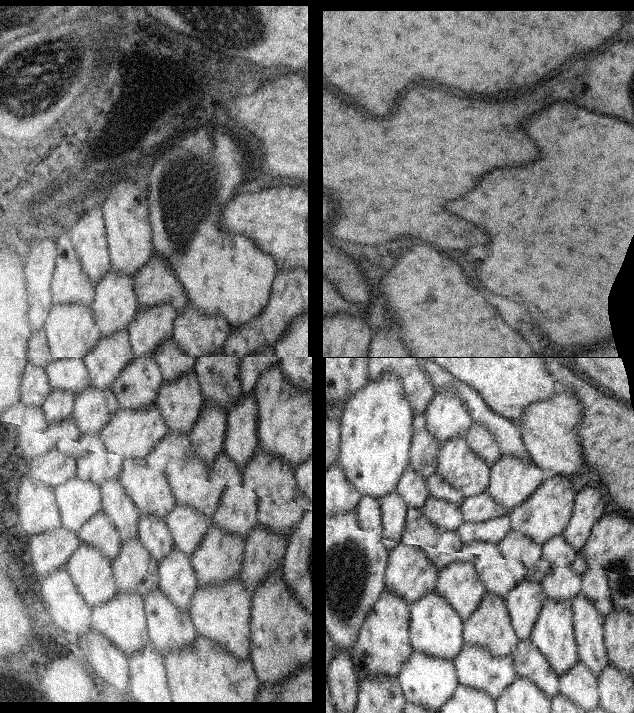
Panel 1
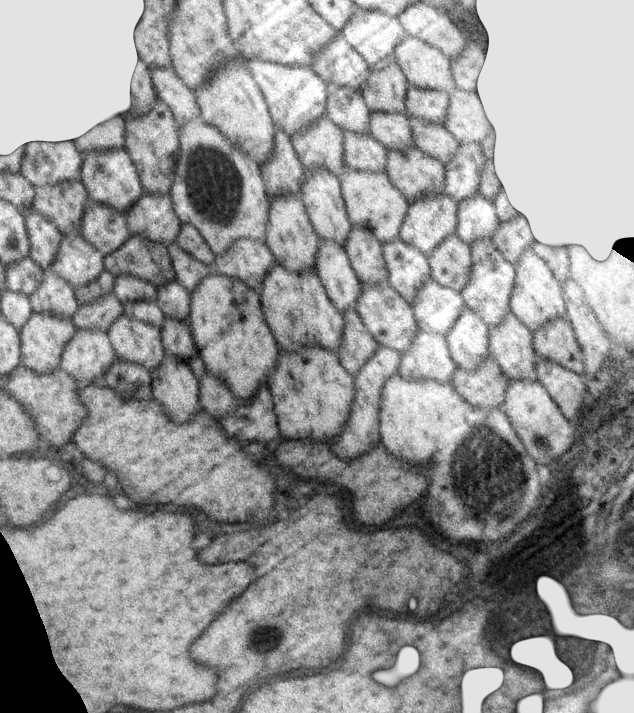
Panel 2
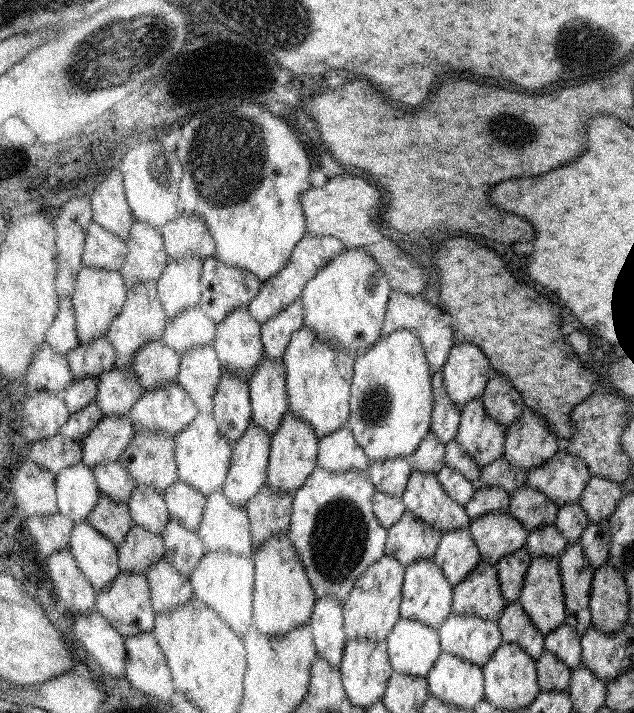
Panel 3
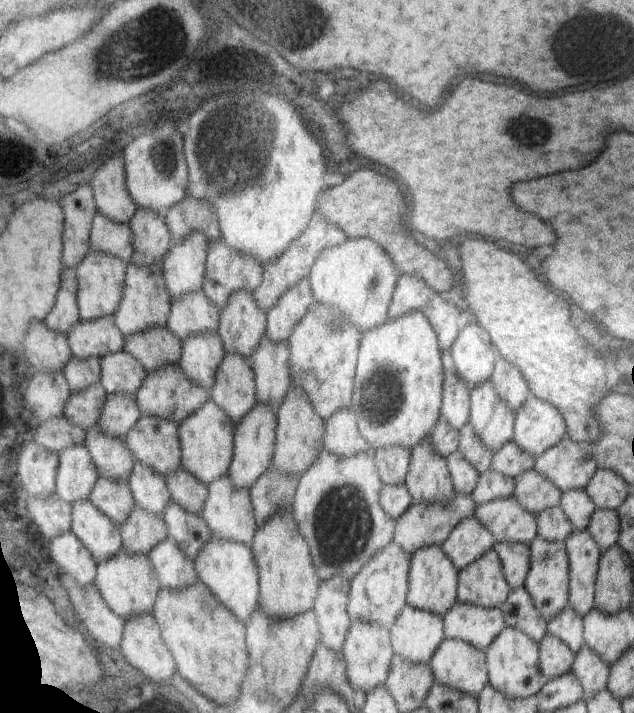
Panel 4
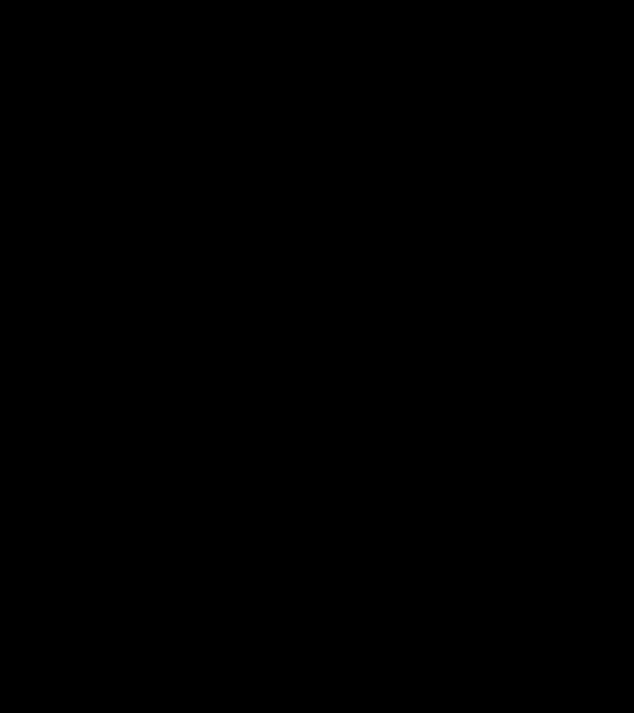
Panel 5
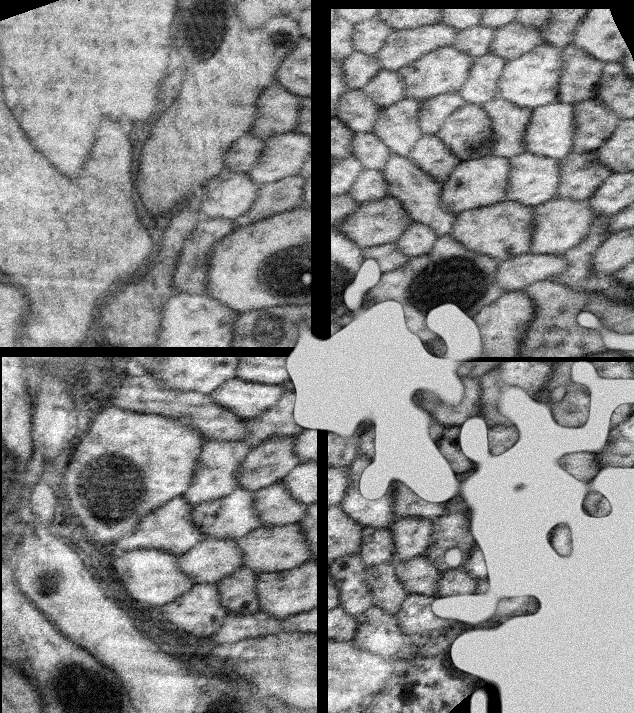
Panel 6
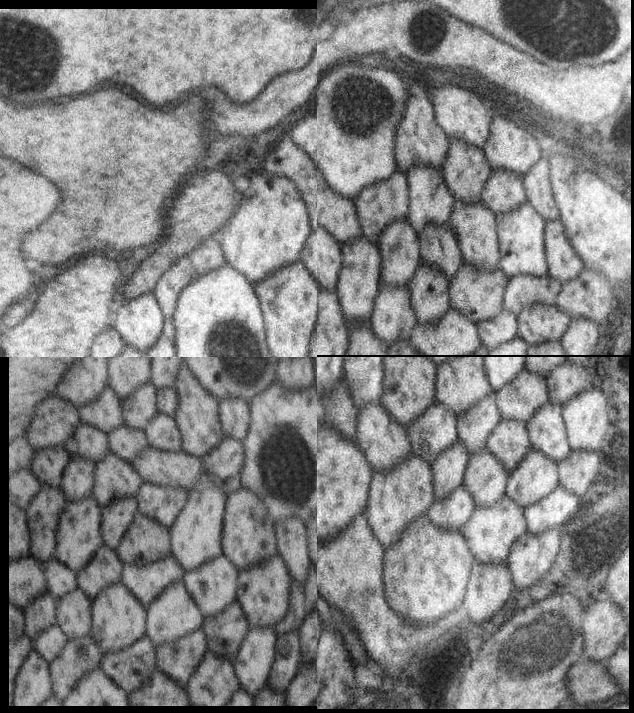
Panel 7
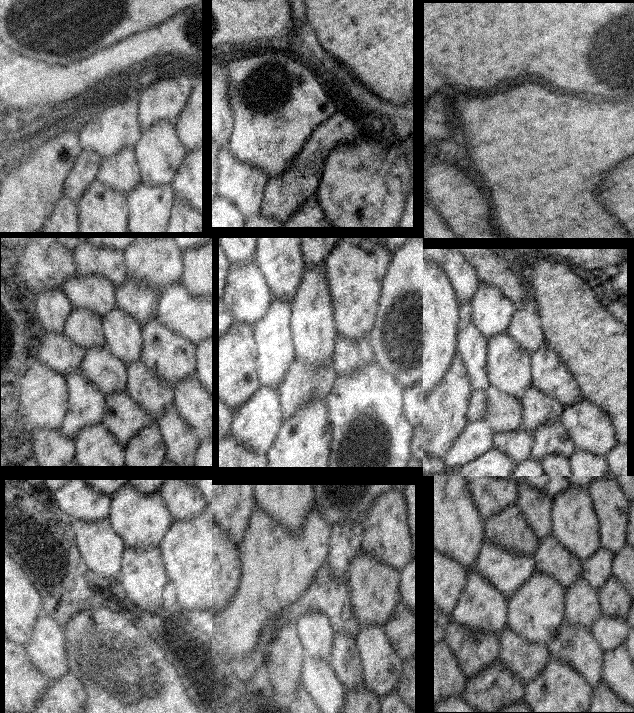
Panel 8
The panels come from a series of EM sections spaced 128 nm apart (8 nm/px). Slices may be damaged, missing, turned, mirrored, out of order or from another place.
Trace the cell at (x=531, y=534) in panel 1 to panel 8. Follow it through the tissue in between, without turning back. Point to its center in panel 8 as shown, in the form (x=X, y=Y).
(x=590, y=428)

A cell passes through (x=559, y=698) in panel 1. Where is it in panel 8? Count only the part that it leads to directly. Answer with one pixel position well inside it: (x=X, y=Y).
(x=583, y=609)

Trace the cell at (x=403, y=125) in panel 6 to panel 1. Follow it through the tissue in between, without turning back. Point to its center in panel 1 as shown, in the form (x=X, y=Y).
(x=501, y=567)

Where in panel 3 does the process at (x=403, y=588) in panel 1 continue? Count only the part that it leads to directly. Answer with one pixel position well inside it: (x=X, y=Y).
(x=410, y=539)

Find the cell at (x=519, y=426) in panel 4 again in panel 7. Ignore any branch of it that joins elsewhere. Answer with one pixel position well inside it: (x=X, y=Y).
(x=81, y=383)

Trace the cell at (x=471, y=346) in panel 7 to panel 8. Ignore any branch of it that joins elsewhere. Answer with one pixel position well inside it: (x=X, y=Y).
(x=197, y=318)

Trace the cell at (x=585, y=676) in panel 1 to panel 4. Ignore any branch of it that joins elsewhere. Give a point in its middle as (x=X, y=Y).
(x=568, y=625)

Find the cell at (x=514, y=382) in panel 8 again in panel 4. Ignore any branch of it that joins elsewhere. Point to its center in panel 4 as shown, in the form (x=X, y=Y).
(x=495, y=422)

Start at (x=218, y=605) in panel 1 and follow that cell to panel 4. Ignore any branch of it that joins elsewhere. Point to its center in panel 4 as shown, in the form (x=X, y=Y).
(x=229, y=568)

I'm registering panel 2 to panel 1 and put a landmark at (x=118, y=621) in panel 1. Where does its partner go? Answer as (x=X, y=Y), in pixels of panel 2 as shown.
(x=374, y=20)

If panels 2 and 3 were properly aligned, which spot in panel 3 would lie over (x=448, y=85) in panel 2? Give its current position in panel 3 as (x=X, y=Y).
(x=78, y=540)

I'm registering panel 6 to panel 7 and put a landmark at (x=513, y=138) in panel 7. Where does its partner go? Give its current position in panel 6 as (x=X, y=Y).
(x=180, y=617)

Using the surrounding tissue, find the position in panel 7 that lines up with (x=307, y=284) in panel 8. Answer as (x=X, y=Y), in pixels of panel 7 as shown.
(x=331, y=291)

